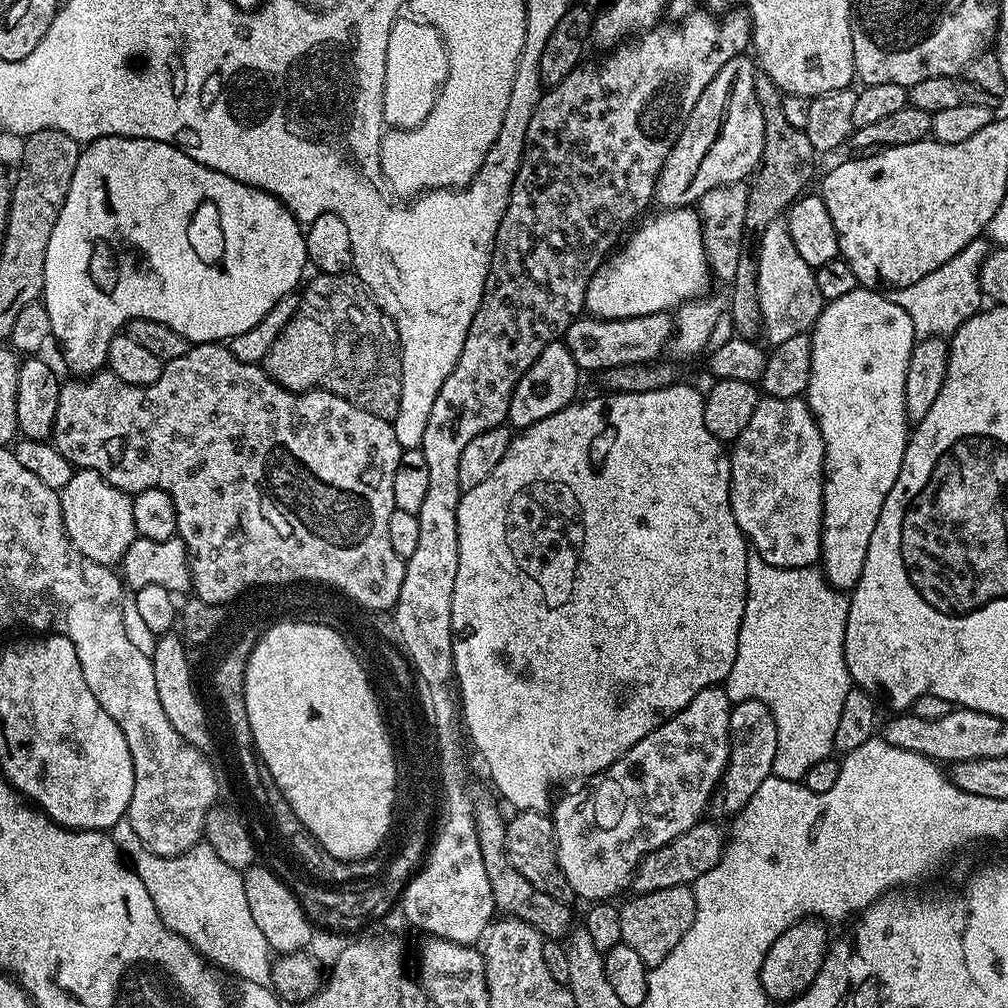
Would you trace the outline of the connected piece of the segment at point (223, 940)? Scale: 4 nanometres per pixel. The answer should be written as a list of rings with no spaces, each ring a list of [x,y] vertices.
[[[127,818],[118,821],[111,828],[110,835],[116,847],[126,857],[127,863],[138,874],[138,878],[142,878],[142,886],[146,886],[146,894],[150,894],[154,910],[158,910],[161,922],[170,931],[186,938],[186,942],[193,944],[196,951],[217,968],[223,968],[224,971],[246,978],[250,982],[268,984],[271,981],[274,956],[266,938],[262,938],[262,930],[258,930],[254,917],[250,914],[250,905],[246,903],[244,877],[237,869],[226,866],[226,862],[222,862],[222,858],[218,858],[218,854],[214,854],[214,850],[206,842],[198,843],[177,856],[155,856],[144,845],[142,838],[134,834],[134,826],[130,826]]]

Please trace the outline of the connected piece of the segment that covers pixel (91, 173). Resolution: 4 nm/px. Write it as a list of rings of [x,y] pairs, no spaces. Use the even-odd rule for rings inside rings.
[[[103,136],[85,143],[78,158],[78,166],[74,166],[74,178],[70,178],[66,202],[58,214],[58,222],[54,222],[54,234],[50,234],[44,263],[42,302],[46,306],[46,314],[50,314],[50,326],[55,343],[58,342],[64,347],[64,360],[72,371],[69,373],[83,378],[101,371],[108,358],[110,342],[132,320],[162,322],[170,326],[170,330],[178,330],[178,334],[182,334],[182,338],[186,338],[192,344],[228,342],[233,336],[246,334],[250,326],[258,326],[258,322],[262,322],[262,318],[270,314],[278,298],[293,295],[305,279],[304,268],[306,269],[308,264],[308,251],[304,233],[305,229],[295,214],[275,196],[194,162],[194,158],[190,158],[173,144],[129,136]]]

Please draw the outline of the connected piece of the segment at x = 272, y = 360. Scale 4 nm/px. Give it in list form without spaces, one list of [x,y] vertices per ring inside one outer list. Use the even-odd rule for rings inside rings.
[[[316,274],[313,277],[303,285],[304,292],[302,288],[294,318],[290,318],[282,334],[274,338],[274,346],[270,346],[262,361],[264,371],[292,392],[327,390],[378,418],[392,421],[398,414],[398,402],[402,402],[400,335],[396,324],[377,306],[372,293],[354,274]]]

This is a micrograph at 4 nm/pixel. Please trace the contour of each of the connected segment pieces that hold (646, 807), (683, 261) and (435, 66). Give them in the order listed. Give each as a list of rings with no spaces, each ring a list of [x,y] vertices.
[[[713,686],[711,688],[703,688],[698,694],[694,694],[694,698],[690,698],[690,702],[680,712],[675,712],[665,724],[659,724],[650,734],[646,734],[646,738],[642,738],[642,742],[638,742],[630,750],[626,750],[626,754],[622,754],[622,758],[618,758],[608,767],[605,772],[598,773],[597,776],[591,777],[588,789],[584,792],[584,797],[579,800],[576,796],[568,796],[565,800],[555,801],[554,807],[551,809],[552,829],[556,835],[556,860],[560,863],[562,874],[566,878],[566,882],[572,887],[573,893],[577,897],[588,900],[587,902],[608,902],[611,901],[628,882],[633,879],[636,867],[642,862],[642,858],[646,858],[646,854],[650,854],[654,850],[658,850],[658,846],[666,846],[666,842],[670,842],[674,838],[678,838],[678,834],[682,834],[686,830],[690,830],[694,825],[701,823],[700,816],[710,808],[712,793],[716,791],[720,777],[724,775],[724,768],[728,765],[728,727],[730,726],[730,714],[733,710],[733,703],[729,700],[728,695],[724,693],[723,687]]]
[[[689,206],[665,208],[657,213],[598,266],[586,286],[587,315],[598,320],[621,320],[668,312],[709,291],[708,283],[713,283],[714,277],[708,267],[699,211]]]
[[[397,18],[386,46],[384,79],[384,122],[389,129],[417,128],[434,110],[440,87],[448,77],[448,51],[434,26],[415,18]]]

